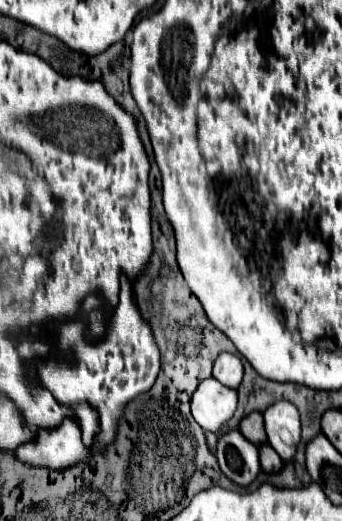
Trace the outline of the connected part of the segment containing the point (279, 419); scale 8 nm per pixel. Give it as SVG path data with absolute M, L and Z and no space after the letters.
M278 401L264 411L264 425L268 443L284 461L290 461L296 455L296 447L300 443L298 409L290 401Z

